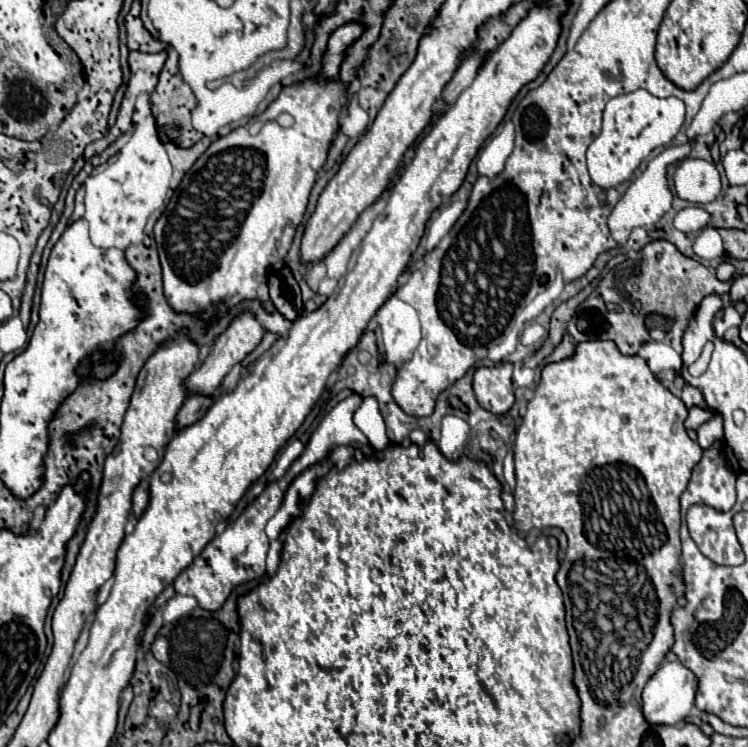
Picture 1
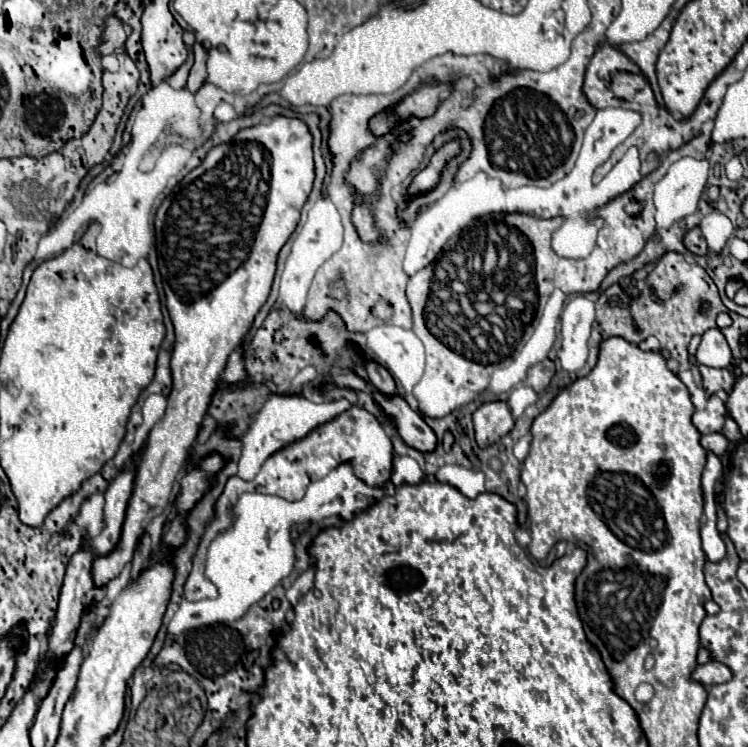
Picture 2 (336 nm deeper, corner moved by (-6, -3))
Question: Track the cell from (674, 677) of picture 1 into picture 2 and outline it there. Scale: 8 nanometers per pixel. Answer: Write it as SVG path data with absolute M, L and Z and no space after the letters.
M710 660L708 664L702 664L702 666L696 666L696 670L692 672L692 680L702 684L702 686L714 686L714 684L722 684L722 682L728 682L732 678L728 666L716 662L716 660Z

